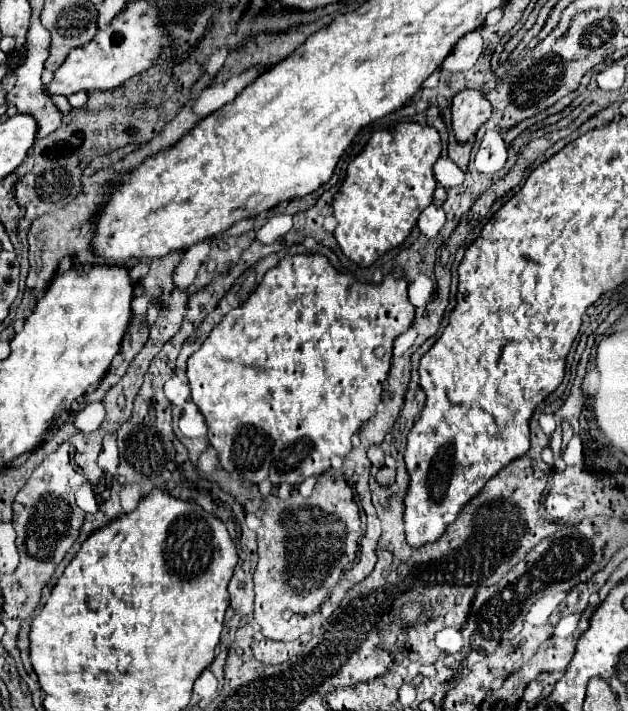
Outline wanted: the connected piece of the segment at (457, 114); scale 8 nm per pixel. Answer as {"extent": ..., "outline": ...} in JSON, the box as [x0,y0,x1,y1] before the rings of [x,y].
{"extent":[451,89,491,143],"outline":[[[463,89],[453,97],[451,103],[453,111],[453,131],[459,143],[471,141],[477,129],[491,117],[491,103],[485,99],[483,91],[477,89]]]}

